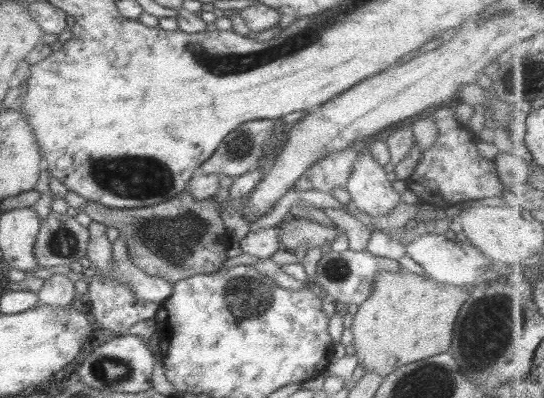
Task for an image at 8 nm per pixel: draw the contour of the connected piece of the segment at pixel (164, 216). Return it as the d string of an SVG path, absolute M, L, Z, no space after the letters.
M188 191L146 208L111 209L96 202L83 203L78 209L79 213L87 215L91 221L112 227L118 232L120 241L124 244L128 259L134 267L143 271L146 275L161 277L172 286L176 281L181 281L194 274L210 274L221 267L225 259L225 249L219 244L226 232L224 223L220 218L219 203L213 202L212 197L206 199L194 199Z

